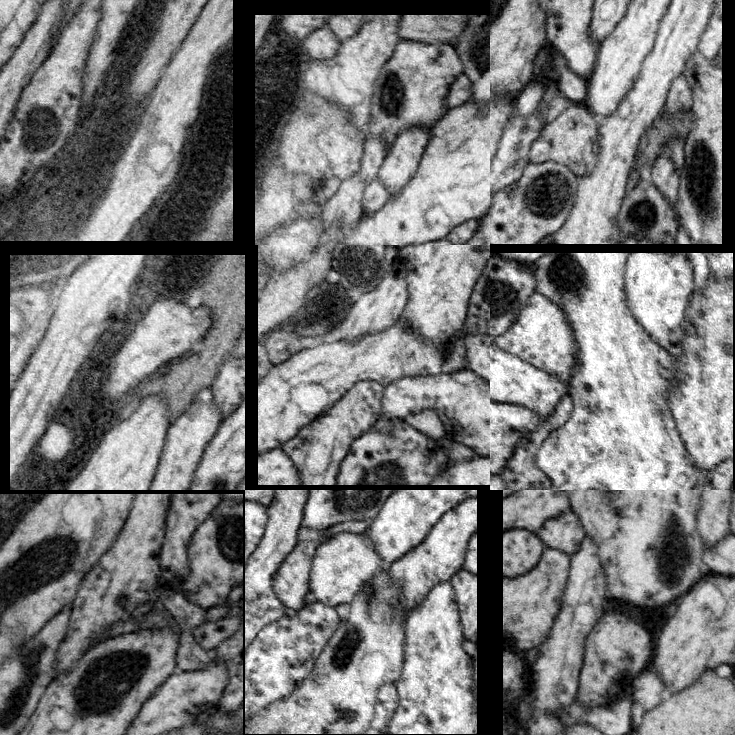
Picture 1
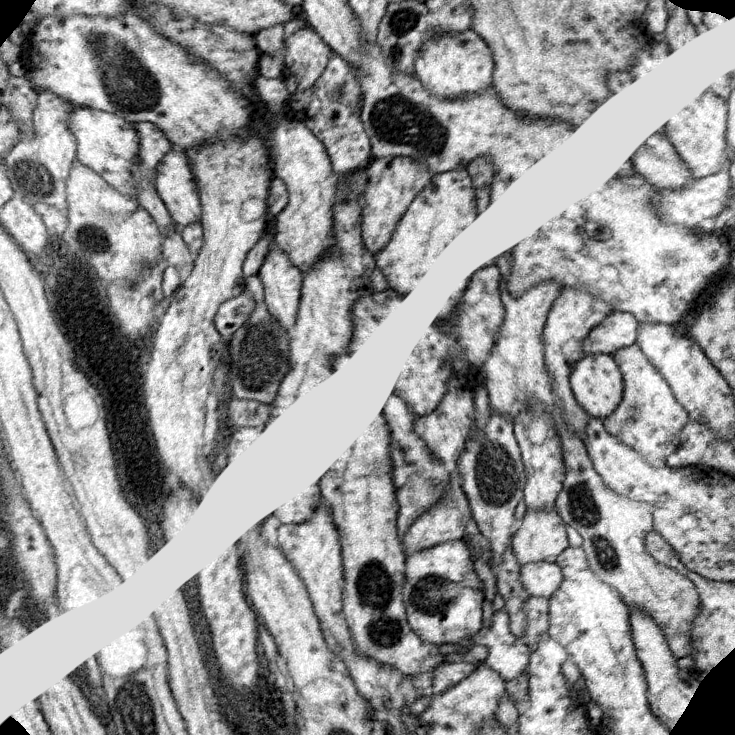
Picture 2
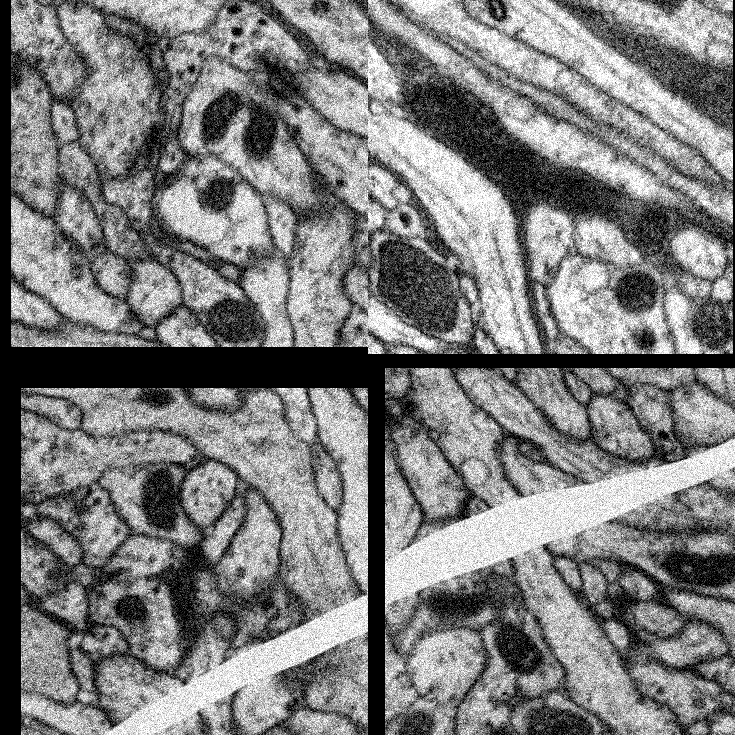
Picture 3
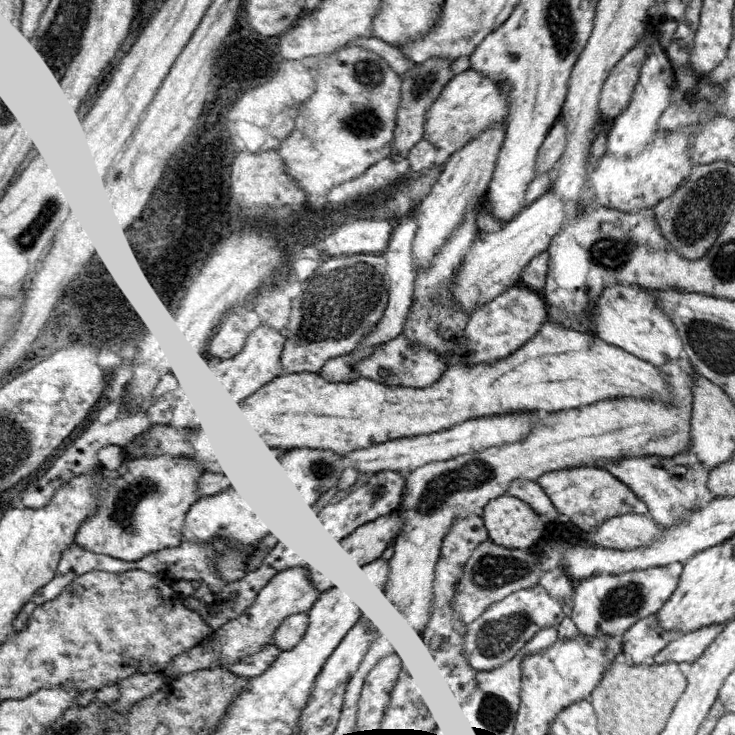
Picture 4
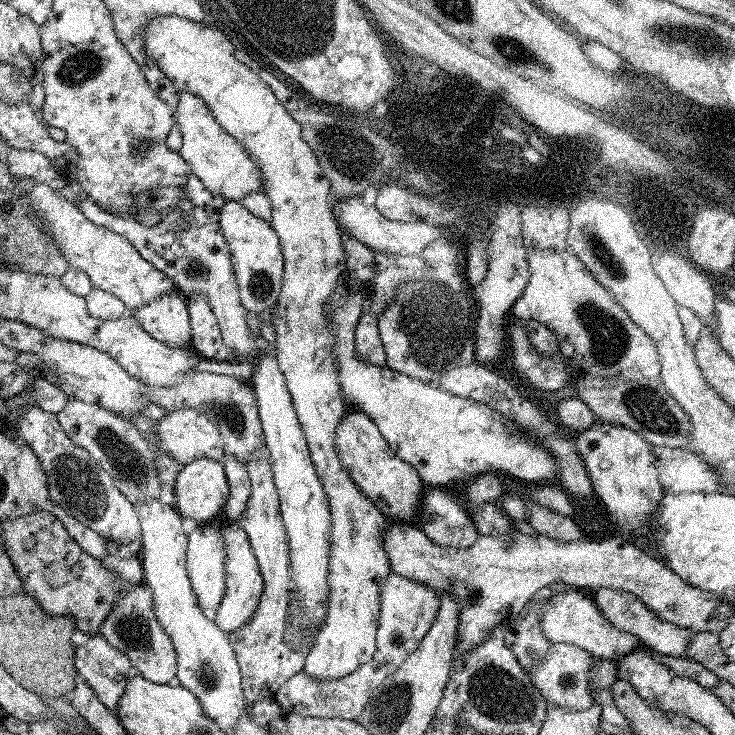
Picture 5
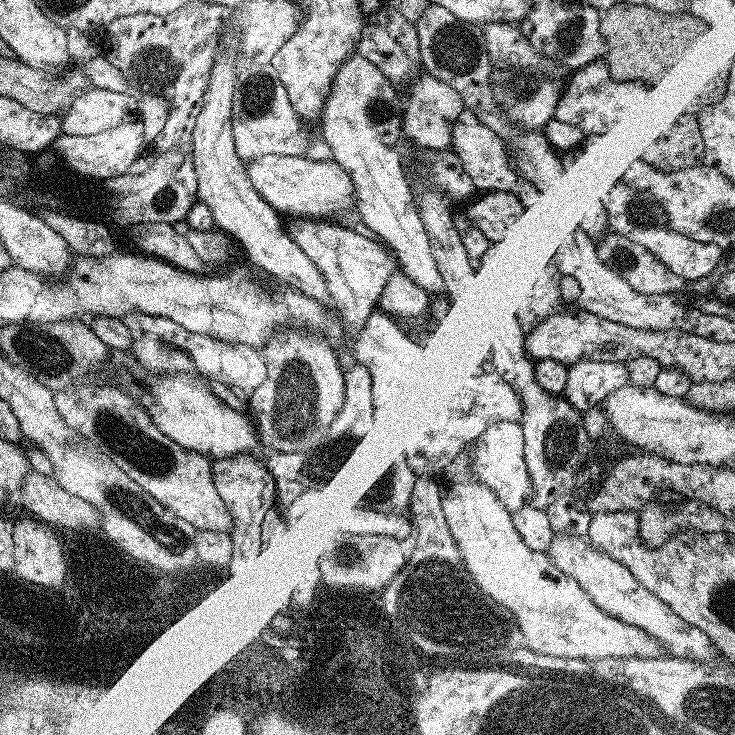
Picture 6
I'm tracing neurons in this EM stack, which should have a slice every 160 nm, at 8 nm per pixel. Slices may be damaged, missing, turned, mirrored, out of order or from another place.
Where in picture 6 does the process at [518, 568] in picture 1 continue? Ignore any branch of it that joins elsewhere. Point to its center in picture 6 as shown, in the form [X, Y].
[496, 214]

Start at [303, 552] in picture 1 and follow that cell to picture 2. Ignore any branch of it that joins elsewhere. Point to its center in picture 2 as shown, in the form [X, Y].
[543, 578]

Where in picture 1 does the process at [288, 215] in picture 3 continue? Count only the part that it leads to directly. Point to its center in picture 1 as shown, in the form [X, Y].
[317, 449]

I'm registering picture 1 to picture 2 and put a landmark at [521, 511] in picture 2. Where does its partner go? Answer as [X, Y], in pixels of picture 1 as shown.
[336, 539]

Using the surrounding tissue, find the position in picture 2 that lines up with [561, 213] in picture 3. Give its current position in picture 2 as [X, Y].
[114, 347]

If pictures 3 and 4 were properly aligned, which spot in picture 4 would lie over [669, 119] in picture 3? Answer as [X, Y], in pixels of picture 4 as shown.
[166, 46]

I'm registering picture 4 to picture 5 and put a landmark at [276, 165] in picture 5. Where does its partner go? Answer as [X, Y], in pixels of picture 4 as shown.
[147, 469]

